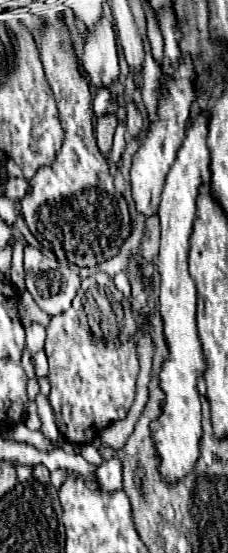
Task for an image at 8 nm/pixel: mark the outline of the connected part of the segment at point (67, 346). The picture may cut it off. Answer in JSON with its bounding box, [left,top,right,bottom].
[45,307,139,445]

